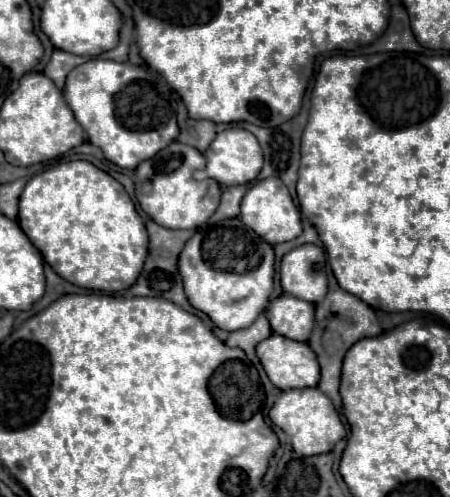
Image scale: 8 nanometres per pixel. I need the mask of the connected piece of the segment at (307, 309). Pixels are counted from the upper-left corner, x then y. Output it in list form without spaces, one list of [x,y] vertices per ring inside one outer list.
[[[281,294],[279,298],[271,300],[265,310],[273,332],[297,342],[309,340],[309,334],[315,322],[313,312],[315,308],[311,302],[305,302],[287,294]]]

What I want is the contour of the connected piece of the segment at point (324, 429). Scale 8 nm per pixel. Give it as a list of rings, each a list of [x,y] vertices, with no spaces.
[[[319,388],[285,390],[273,404],[269,420],[291,438],[291,446],[297,454],[325,454],[331,452],[339,440],[345,438],[345,428],[339,420],[339,414],[335,412],[331,400],[321,394]]]

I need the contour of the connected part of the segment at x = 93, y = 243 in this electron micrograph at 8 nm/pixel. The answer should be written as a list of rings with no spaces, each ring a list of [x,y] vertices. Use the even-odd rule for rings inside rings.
[[[87,160],[65,162],[33,176],[19,198],[17,222],[33,246],[43,254],[43,260],[61,278],[81,288],[101,292],[125,290],[135,284],[147,256],[147,230],[125,188]]]

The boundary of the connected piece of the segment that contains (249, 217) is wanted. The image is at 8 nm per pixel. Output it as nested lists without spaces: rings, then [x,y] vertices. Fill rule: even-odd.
[[[265,178],[259,180],[257,184],[253,184],[247,194],[243,196],[241,202],[241,220],[245,222],[245,226],[249,226],[255,234],[261,234],[261,238],[265,238],[265,242],[269,242],[271,246],[279,244],[279,242],[287,242],[293,240],[301,234],[301,214],[299,208],[293,204],[285,184],[279,178]]]

